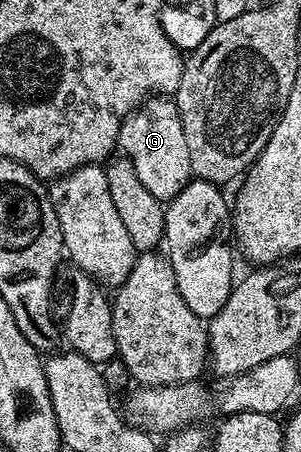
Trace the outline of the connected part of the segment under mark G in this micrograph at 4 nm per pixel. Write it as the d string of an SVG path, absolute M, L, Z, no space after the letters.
M151 95L130 112L120 127L118 149L133 163L140 183L160 202L169 203L193 178L184 125L171 96Z

